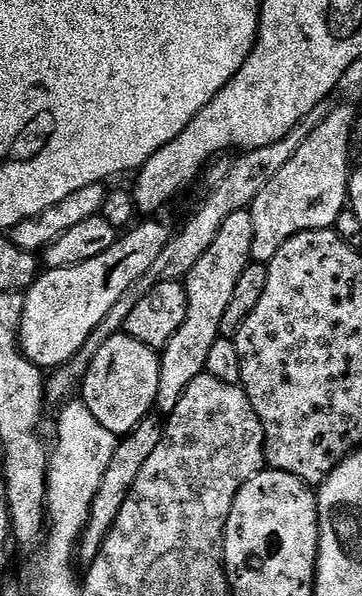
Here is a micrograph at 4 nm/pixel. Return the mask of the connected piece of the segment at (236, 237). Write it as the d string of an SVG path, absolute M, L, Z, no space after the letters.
M249 209L236 211L236 215L228 215L224 219L224 227L220 227L220 235L216 235L212 247L204 251L204 256L185 279L188 295L188 315L184 327L172 335L166 348L160 353L160 387L158 388L157 408L163 414L173 413L176 403L184 395L188 383L192 379L203 376L208 363L208 351L212 351L212 343L220 336L220 323L224 319L224 311L228 311L228 303L232 303L232 291L236 291L236 283L240 283L240 275L244 275L252 258L252 235L254 224Z

